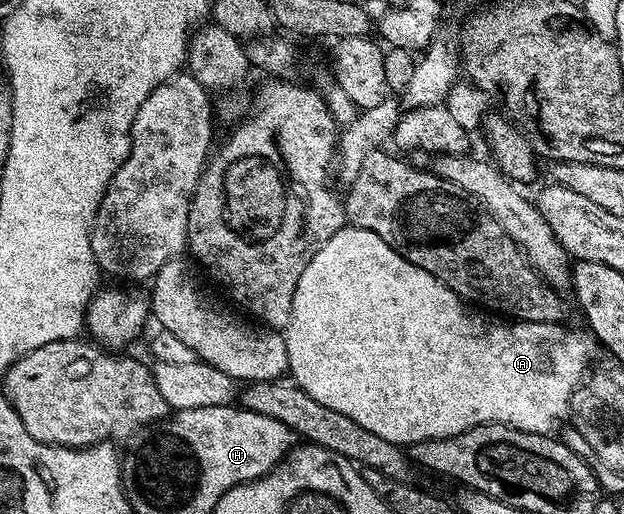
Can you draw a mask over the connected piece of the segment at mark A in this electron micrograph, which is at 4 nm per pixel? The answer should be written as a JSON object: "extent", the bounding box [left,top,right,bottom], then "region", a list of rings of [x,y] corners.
{"extent":[285,225,591,445],"region":[[[345,225],[337,233],[333,233],[333,237],[329,237],[329,241],[325,241],[325,245],[321,245],[321,249],[309,261],[309,265],[305,265],[305,273],[301,273],[301,281],[297,281],[297,289],[295,290],[295,296],[293,297],[291,324],[285,328],[289,375],[295,386],[300,387],[305,393],[309,393],[309,397],[313,397],[313,401],[321,401],[321,405],[329,405],[329,409],[337,409],[337,413],[345,413],[345,417],[353,417],[353,421],[357,421],[357,425],[369,429],[369,433],[377,433],[377,437],[385,437],[385,441],[389,441],[390,443],[410,445],[413,443],[420,443],[426,439],[444,439],[450,435],[461,433],[470,427],[476,427],[479,423],[500,423],[506,427],[521,429],[525,433],[551,435],[552,432],[554,432],[554,427],[557,426],[556,428],[558,428],[560,426],[559,418],[561,418],[562,415],[564,418],[564,416],[568,414],[571,394],[574,393],[576,387],[579,386],[581,380],[584,378],[585,372],[588,370],[587,362],[591,359],[591,347],[587,344],[588,336],[584,334],[582,330],[580,330],[581,332],[570,331],[569,328],[563,327],[564,324],[562,322],[521,323],[518,321],[499,321],[503,323],[487,323],[486,317],[488,318],[486,314],[480,313],[478,310],[464,305],[459,296],[453,293],[453,289],[449,289],[440,281],[440,279],[433,277],[433,273],[425,273],[425,269],[421,269],[417,265],[405,261],[405,257],[401,257],[401,253],[397,253],[389,245],[385,245],[385,241],[381,241],[381,237],[377,237],[377,233],[373,233],[369,229],[361,229],[360,227]]]}

